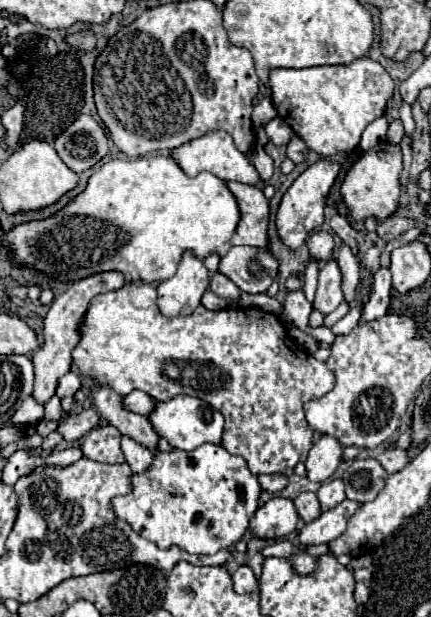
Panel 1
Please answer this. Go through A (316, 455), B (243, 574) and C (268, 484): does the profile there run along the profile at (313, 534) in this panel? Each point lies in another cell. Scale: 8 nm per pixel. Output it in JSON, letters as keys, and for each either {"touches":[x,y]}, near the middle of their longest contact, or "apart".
{"A":"apart","B":"apart","C":"apart"}

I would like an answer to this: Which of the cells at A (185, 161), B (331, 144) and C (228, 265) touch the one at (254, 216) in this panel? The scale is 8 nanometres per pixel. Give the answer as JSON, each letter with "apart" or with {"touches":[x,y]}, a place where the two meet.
{"A":{"touches":[243,182]},"B":"apart","C":{"touches":[253,246]}}

